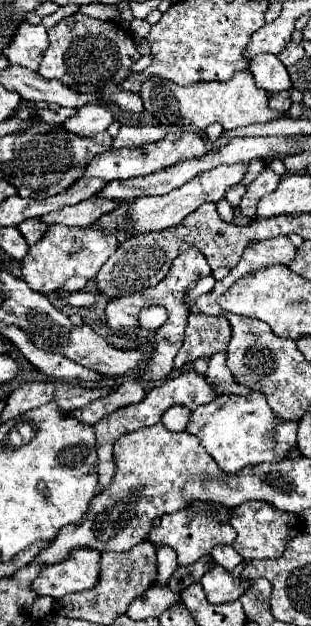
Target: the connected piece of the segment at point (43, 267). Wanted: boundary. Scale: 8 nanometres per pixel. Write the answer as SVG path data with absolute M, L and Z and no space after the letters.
M52 225L48 227L46 235L40 239L40 243L32 245L28 255L22 259L20 277L28 283L30 289L40 293L50 293L56 289L62 289L62 283L68 277L84 277L84 279L96 279L96 273L104 265L104 261L116 251L118 243L124 239L120 235L114 237L112 233L100 233L92 227L62 227Z

